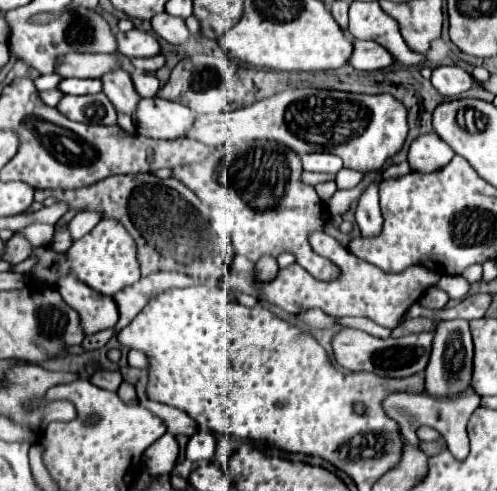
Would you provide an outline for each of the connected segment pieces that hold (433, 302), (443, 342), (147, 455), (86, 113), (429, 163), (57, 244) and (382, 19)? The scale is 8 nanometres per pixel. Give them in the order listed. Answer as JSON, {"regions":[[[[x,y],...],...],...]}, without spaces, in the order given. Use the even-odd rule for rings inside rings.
{"regions":[[[[432,287],[432,289],[428,289],[426,293],[424,293],[424,297],[420,297],[420,305],[422,307],[426,307],[426,309],[440,309],[446,305],[446,301],[448,301],[448,295],[444,293],[444,291],[440,291],[440,289],[436,289],[436,287]]],[[[454,319],[442,321],[436,327],[436,337],[432,343],[432,355],[426,367],[426,391],[434,397],[452,397],[464,393],[472,387],[472,367],[474,365],[474,345],[468,329],[468,321]]],[[[164,433],[144,451],[144,465],[150,475],[170,473],[178,459],[178,441],[172,433]]],[[[104,93],[98,95],[66,95],[60,105],[56,107],[64,117],[88,125],[116,125],[116,109],[104,97]]],[[[428,133],[428,135],[420,135],[408,151],[408,163],[412,167],[412,171],[418,173],[434,173],[442,167],[448,165],[448,161],[452,161],[454,151],[440,141],[440,137],[436,133]]],[[[64,227],[62,231],[58,231],[58,233],[54,235],[52,243],[50,243],[50,247],[52,247],[56,253],[64,253],[66,249],[70,249],[70,245],[72,245],[72,239],[70,239],[66,227]]],[[[354,1],[350,5],[348,31],[356,39],[368,39],[384,45],[402,65],[422,65],[426,61],[426,55],[420,55],[408,49],[396,21],[388,17],[376,1],[374,3]]]]}

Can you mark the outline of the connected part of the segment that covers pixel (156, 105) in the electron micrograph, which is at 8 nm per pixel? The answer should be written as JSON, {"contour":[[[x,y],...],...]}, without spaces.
{"contour":[[[158,97],[140,99],[136,113],[132,115],[136,131],[150,139],[182,139],[194,125],[192,109]]]}

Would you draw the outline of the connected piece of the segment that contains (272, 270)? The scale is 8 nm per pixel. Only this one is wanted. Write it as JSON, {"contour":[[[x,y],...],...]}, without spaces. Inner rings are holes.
{"contour":[[[262,257],[258,263],[256,263],[256,271],[254,271],[254,279],[260,281],[260,283],[268,283],[276,277],[278,273],[278,265],[276,265],[276,259],[274,257]]]}

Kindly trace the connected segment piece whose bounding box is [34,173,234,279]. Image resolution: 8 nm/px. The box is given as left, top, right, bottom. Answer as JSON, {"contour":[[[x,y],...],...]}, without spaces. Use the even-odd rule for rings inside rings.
{"contour":[[[138,173],[138,175],[114,175],[108,179],[102,179],[94,185],[80,187],[80,189],[36,189],[34,201],[44,201],[48,197],[54,197],[58,203],[66,203],[70,211],[98,211],[102,213],[104,219],[116,219],[120,221],[126,231],[132,235],[136,241],[136,255],[140,263],[142,275],[154,273],[154,271],[184,271],[188,275],[196,277],[212,277],[212,279],[222,279],[230,267],[232,261],[232,241],[222,241],[216,235],[216,229],[212,229],[210,219],[212,219],[212,209],[196,197],[194,191],[190,191],[182,181],[172,179],[160,179],[152,173]]]}

